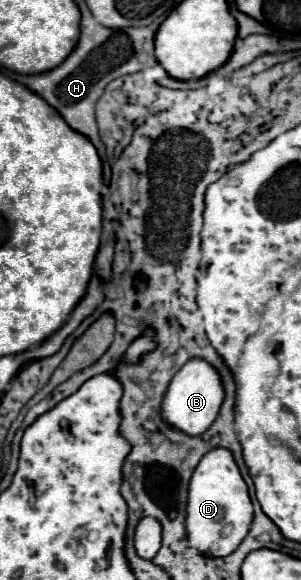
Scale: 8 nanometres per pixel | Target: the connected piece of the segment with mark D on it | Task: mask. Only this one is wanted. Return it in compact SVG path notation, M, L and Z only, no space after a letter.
M224 448L210 450L200 460L190 478L186 524L184 524L188 546L210 558L228 556L240 546L240 542L248 534L252 516L254 510L248 496L248 486L242 480L232 454L228 454L228 450Z

